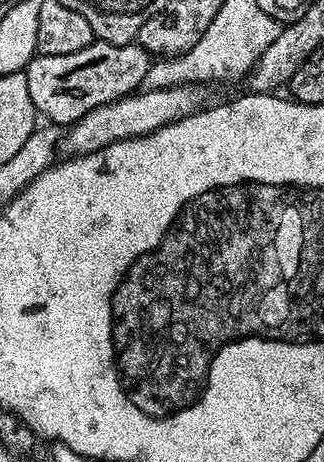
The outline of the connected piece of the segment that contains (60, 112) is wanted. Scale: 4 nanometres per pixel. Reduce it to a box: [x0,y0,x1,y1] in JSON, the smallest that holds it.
[25,40,152,128]

